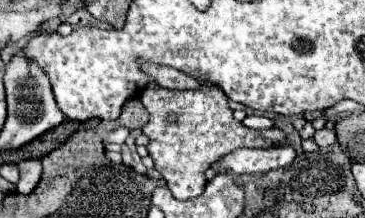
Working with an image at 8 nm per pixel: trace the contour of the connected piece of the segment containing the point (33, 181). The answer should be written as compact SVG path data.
M24 160L18 164L18 168L20 168L20 182L16 184L18 192L28 196L42 178L42 164L40 160Z

